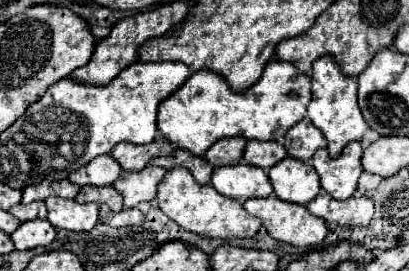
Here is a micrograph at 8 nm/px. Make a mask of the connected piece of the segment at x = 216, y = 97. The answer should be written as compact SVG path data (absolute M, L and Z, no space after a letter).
M277 60L267 62L259 82L243 92L231 90L231 86L217 72L199 70L177 92L161 102L157 126L171 144L201 156L217 140L231 136L243 136L247 140L273 140L275 134L275 140L283 142L285 132L305 118L309 102L311 80L293 64Z

